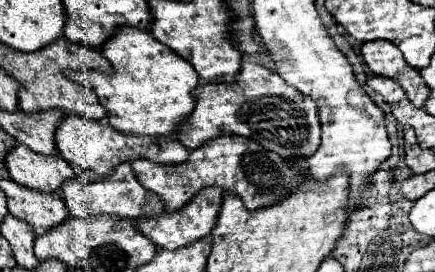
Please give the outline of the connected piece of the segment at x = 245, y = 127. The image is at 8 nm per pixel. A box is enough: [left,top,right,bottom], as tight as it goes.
[177,60,321,160]

